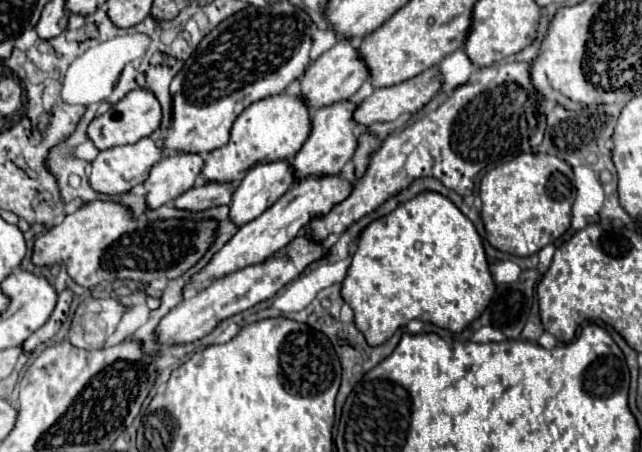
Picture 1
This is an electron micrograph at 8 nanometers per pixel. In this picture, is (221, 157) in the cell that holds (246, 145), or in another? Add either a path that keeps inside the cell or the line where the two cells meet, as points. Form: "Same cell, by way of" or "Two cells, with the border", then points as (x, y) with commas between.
Same cell, by way of (250, 160)

